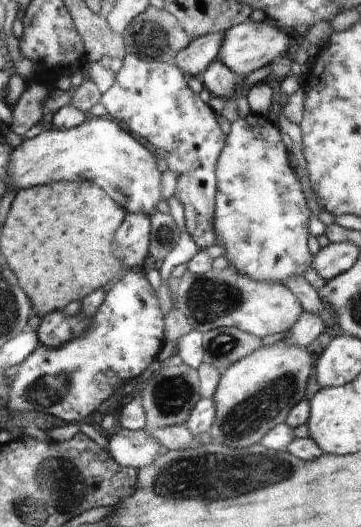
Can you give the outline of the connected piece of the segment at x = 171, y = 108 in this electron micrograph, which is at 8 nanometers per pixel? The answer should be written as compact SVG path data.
M127 53L112 87L102 94L107 117L134 134L137 139L166 160L168 170L180 173L174 196L184 207L186 231L200 248L217 245L214 232L216 163L226 143L216 114L187 85L188 78L169 61L140 60Z

